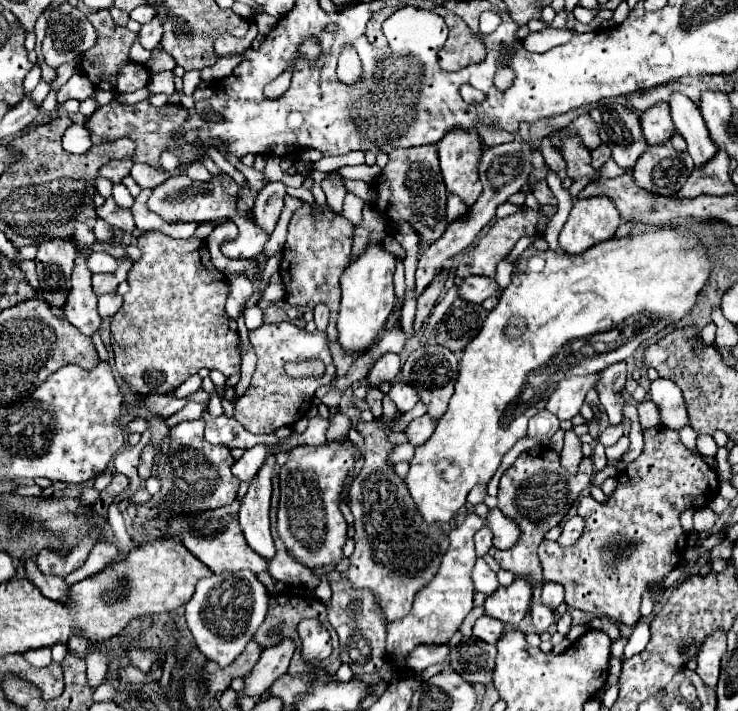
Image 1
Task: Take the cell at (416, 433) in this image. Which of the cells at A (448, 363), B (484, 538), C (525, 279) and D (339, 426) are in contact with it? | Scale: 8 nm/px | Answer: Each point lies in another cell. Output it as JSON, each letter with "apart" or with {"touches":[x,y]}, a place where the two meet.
{"A":{"touches":[430,417]},"B":"apart","C":{"touches":[429,437]},"D":"apart"}

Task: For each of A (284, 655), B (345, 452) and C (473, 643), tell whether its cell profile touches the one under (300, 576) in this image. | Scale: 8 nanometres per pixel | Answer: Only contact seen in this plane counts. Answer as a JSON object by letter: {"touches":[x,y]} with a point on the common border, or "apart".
{"A":"apart","B":{"touches":[290,556]},"C":"apart"}

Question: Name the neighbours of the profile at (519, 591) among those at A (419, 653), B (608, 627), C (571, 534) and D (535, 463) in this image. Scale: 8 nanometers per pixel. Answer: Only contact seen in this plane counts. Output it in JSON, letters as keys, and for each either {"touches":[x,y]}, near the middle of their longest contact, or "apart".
{"A":"apart","B":"apart","C":"apart","D":{"touches":[525,580]}}

